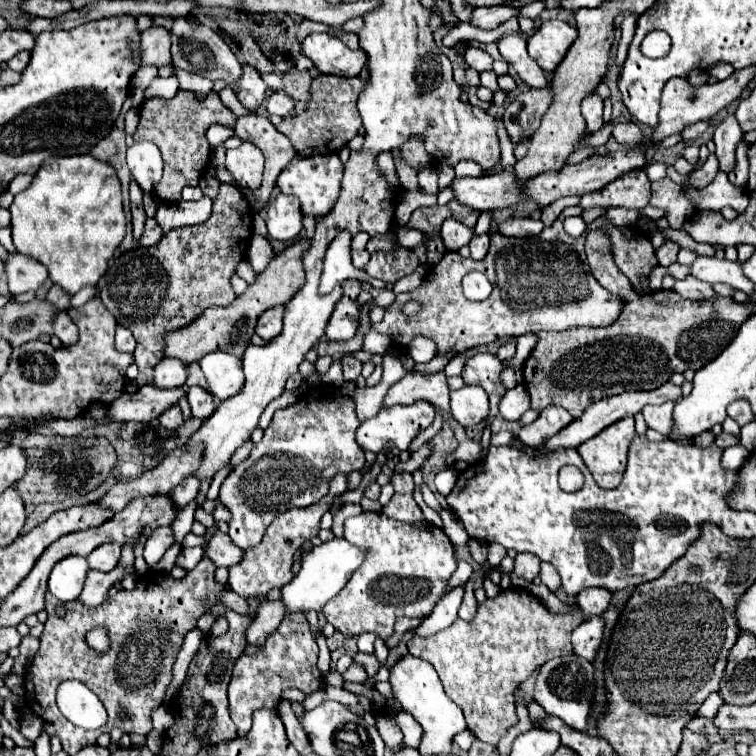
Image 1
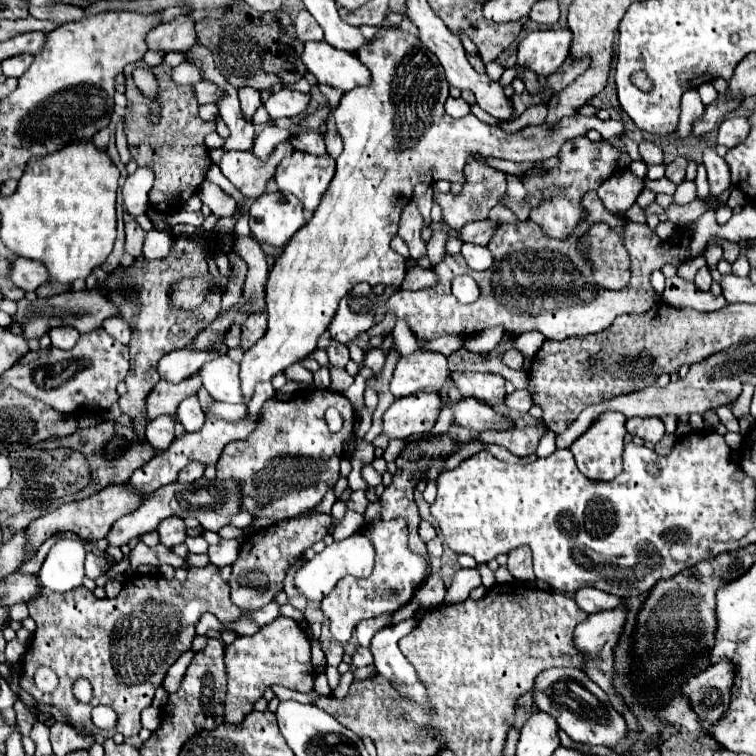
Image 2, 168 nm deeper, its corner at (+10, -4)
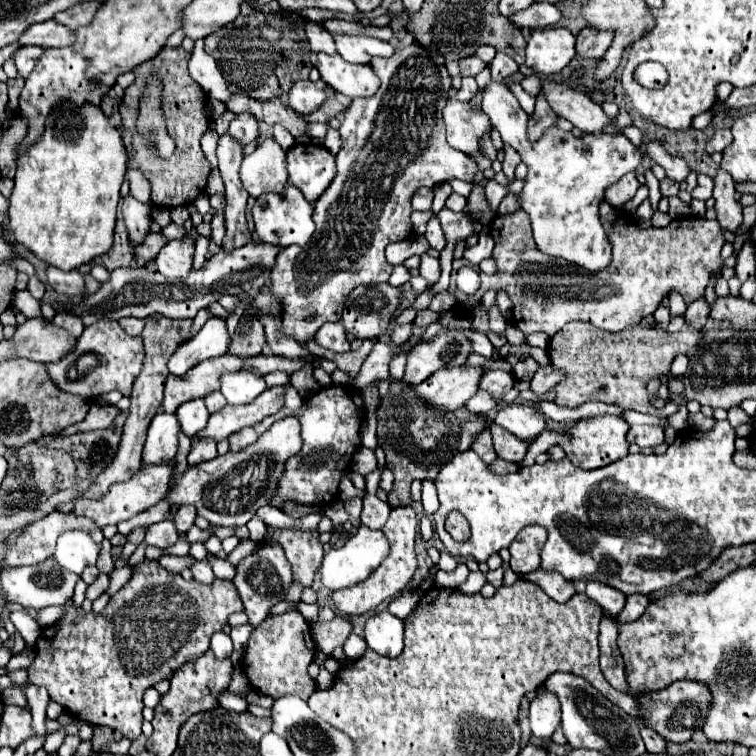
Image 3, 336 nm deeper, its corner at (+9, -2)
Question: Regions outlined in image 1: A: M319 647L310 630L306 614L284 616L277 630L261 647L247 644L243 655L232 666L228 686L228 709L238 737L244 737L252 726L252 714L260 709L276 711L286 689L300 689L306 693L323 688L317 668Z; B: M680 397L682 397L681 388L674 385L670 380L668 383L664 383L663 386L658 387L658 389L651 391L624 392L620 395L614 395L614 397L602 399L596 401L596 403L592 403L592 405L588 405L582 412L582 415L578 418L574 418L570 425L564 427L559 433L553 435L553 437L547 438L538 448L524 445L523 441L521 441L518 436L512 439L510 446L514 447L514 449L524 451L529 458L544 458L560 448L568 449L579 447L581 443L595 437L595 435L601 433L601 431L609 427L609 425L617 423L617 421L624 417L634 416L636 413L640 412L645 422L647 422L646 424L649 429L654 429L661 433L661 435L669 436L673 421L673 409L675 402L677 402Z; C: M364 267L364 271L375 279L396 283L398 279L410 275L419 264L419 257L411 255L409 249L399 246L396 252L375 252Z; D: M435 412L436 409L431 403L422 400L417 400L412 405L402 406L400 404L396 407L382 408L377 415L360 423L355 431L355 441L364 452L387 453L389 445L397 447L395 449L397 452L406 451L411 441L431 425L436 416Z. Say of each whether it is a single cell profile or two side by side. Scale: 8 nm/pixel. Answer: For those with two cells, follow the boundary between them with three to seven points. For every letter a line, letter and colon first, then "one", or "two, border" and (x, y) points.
A: one
B: two, border (674, 402), (668, 399), (658, 404), (649, 403), (641, 411)
C: one
D: one

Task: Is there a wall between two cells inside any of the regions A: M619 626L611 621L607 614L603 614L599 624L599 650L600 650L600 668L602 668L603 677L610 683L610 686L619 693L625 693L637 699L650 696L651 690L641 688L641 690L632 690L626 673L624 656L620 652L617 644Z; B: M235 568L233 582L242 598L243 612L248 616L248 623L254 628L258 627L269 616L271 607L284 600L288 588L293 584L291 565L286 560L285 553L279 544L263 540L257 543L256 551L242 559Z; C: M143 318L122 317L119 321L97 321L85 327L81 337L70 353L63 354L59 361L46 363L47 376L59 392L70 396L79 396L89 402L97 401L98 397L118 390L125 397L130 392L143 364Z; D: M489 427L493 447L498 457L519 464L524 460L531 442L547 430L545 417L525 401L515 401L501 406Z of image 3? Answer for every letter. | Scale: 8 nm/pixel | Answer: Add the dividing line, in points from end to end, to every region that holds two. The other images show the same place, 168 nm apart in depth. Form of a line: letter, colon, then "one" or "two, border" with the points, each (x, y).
A: one
B: one
C: two, border (117, 321), (119, 326), (128, 334), (140, 336)
D: two, border (493, 424), (502, 426), (517, 436), (531, 441)

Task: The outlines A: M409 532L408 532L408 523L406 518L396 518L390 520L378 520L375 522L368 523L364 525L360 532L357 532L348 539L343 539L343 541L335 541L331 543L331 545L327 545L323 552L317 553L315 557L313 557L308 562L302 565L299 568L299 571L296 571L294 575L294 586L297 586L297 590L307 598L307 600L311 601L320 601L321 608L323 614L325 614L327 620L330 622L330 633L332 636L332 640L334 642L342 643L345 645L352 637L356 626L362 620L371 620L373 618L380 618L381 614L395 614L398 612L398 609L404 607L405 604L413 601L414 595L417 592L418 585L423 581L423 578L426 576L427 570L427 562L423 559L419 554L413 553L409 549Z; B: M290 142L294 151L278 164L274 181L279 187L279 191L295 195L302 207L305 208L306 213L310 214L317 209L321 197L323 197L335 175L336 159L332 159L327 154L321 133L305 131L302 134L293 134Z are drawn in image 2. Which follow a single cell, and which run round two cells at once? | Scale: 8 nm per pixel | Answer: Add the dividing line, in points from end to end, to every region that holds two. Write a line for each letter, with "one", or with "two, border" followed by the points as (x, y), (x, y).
A: two, border (361, 531), (372, 543), (375, 551), (371, 572), (361, 578), (346, 575), (321, 601)
B: two, border (294, 150), (302, 149), (317, 155), (328, 154)

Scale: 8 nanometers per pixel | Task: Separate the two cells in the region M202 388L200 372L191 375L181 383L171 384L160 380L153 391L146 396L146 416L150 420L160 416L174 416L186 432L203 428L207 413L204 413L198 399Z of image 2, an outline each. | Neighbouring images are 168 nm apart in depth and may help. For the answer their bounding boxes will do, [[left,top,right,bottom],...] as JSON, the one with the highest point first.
[[146,372,202,420],[174,396,207,432]]

